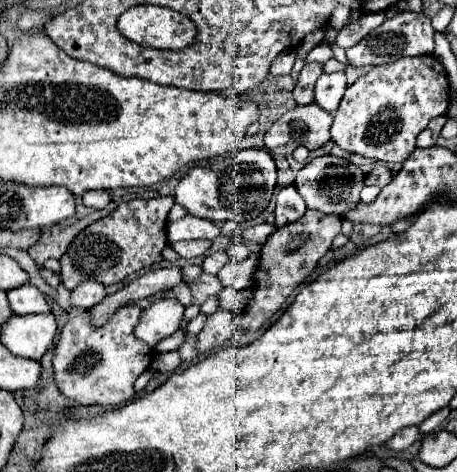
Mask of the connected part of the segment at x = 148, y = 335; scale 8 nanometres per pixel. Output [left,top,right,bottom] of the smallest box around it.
[134,298,184,348]

